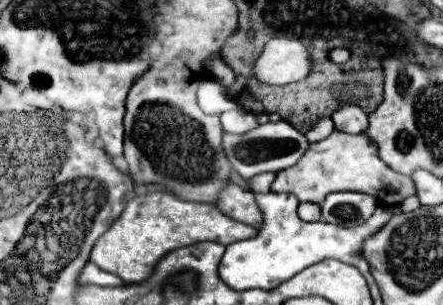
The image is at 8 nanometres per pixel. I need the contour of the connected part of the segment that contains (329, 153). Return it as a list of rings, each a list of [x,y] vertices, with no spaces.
[[[334,131],[328,139],[312,143],[308,153],[290,169],[276,173],[272,183],[276,193],[294,193],[300,201],[322,203],[322,199],[332,191],[360,191],[374,195],[384,205],[400,205],[406,197],[416,195],[414,181],[408,175],[396,173],[378,159],[378,147],[366,135],[348,135]]]

